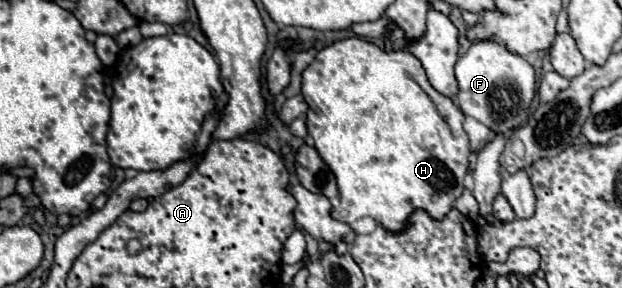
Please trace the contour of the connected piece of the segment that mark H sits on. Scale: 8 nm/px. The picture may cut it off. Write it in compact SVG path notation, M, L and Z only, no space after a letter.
M343 38L319 50L313 64L303 70L301 92L309 104L307 130L315 140L317 152L333 170L341 194L337 212L331 212L335 220L351 224L361 216L371 216L387 230L399 232L405 228L407 216L413 210L421 208L431 218L443 218L461 196L471 156L471 146L463 130L463 112L451 98L439 94L427 82L427 76L415 78L415 82L409 72L419 68L421 62L411 52L387 52L365 38Z

